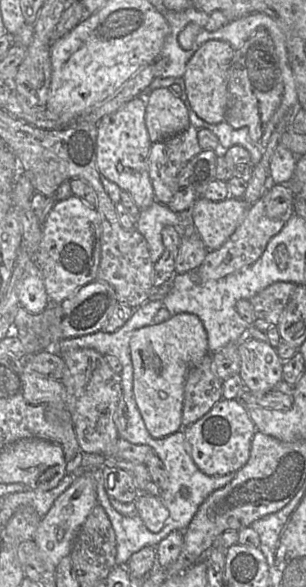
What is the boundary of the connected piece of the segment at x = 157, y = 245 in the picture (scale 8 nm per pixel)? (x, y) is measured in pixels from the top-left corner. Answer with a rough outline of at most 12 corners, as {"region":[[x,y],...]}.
{"region":[[166,204],[141,209],[135,230],[146,239],[153,263],[165,250],[162,230],[181,232],[182,220]]}

